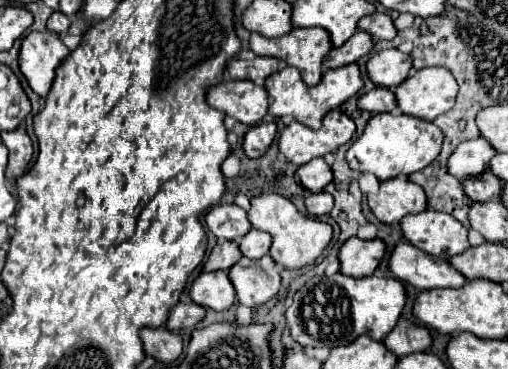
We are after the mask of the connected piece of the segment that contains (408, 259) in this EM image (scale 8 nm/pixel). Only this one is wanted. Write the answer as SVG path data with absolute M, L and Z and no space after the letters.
M398 242L394 246L388 268L400 282L406 282L418 290L460 288L466 282L466 278L446 260L432 258L408 242Z

